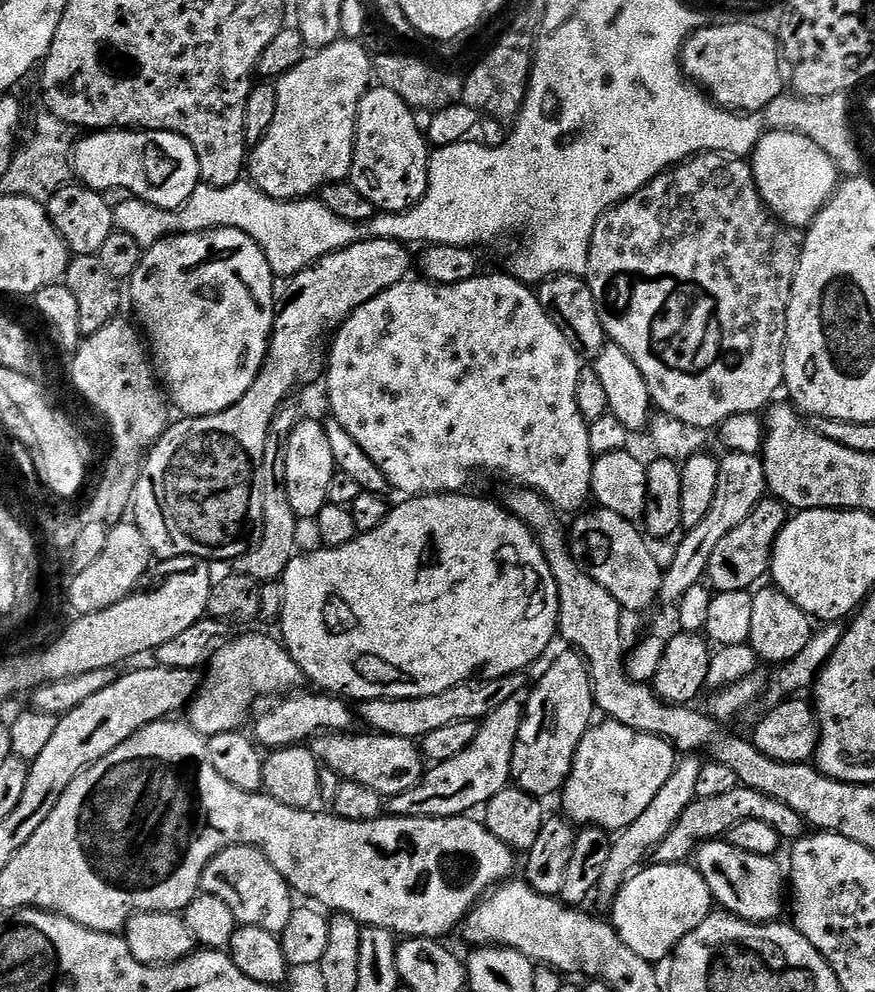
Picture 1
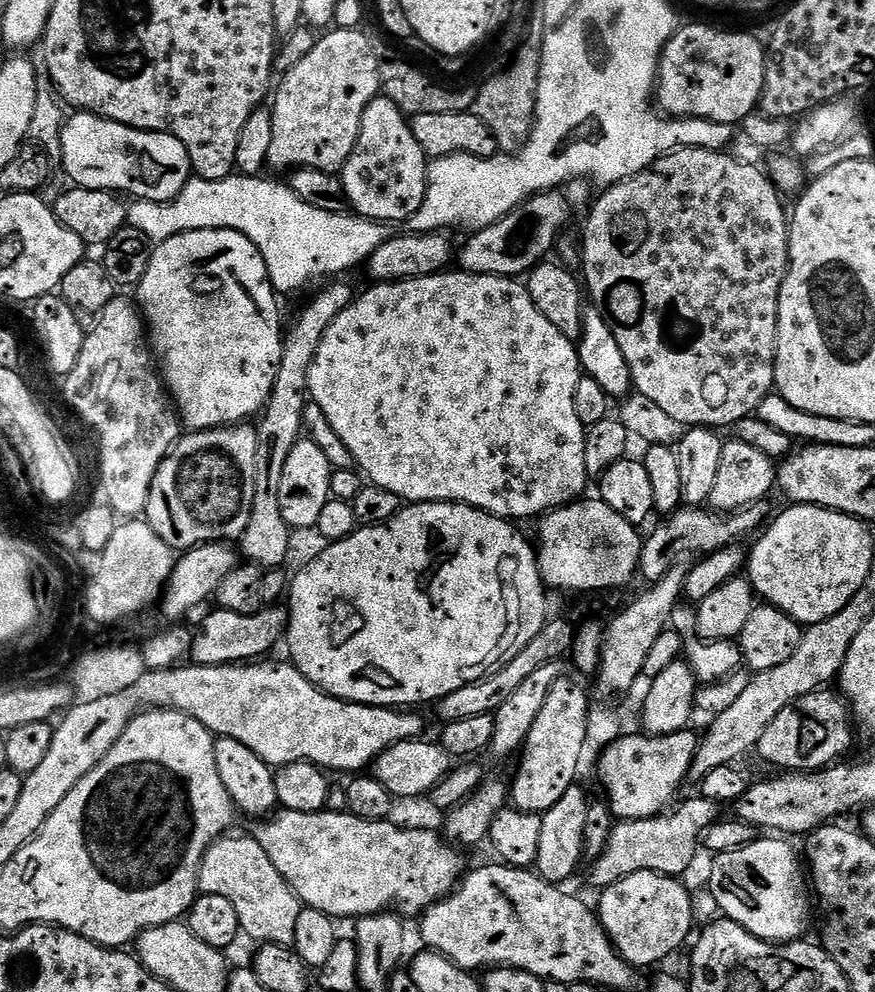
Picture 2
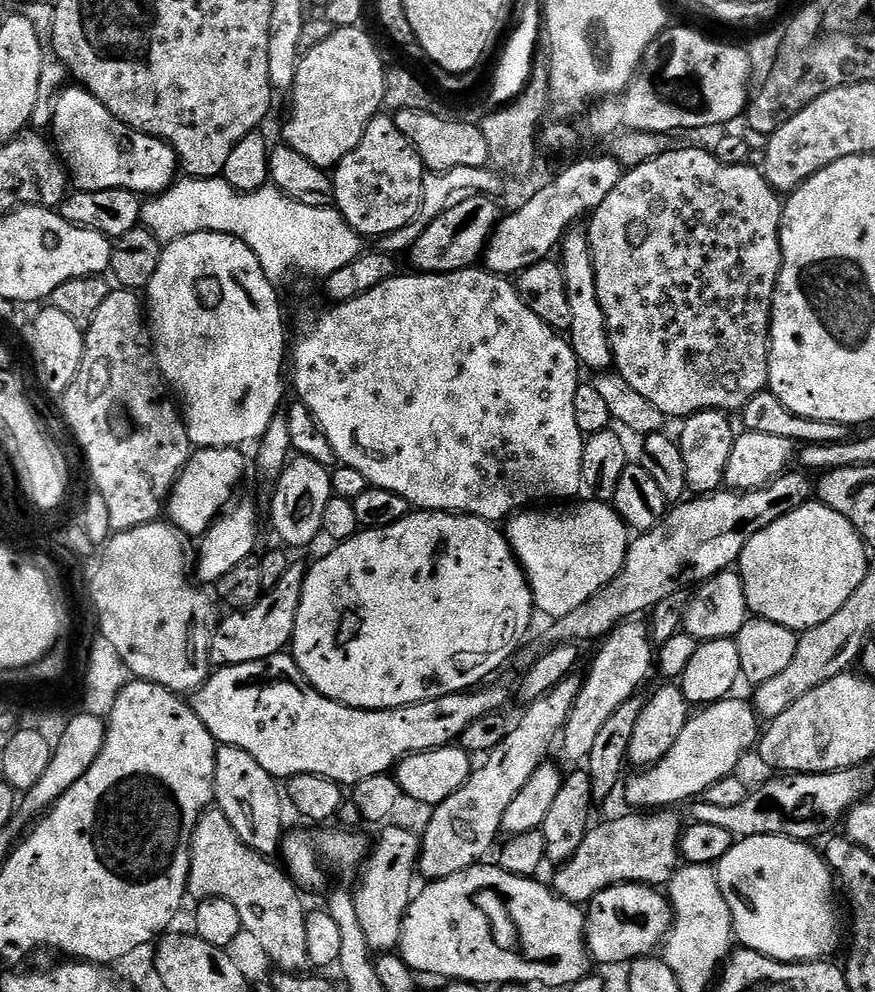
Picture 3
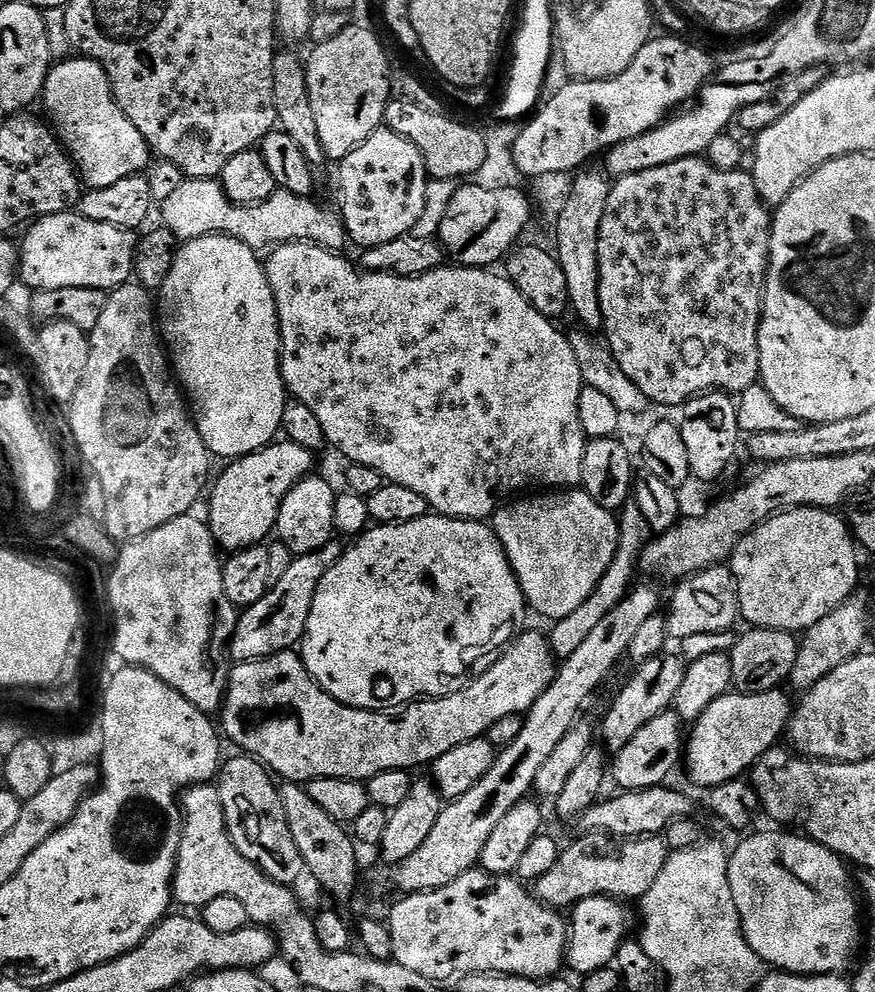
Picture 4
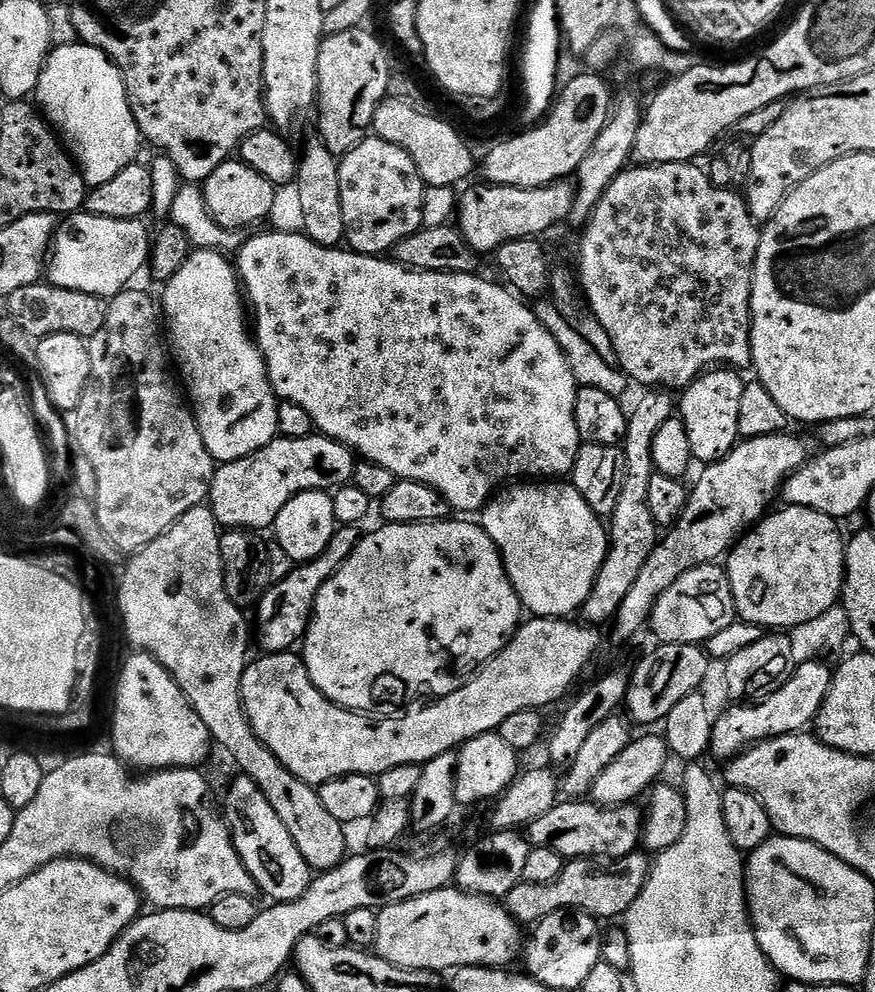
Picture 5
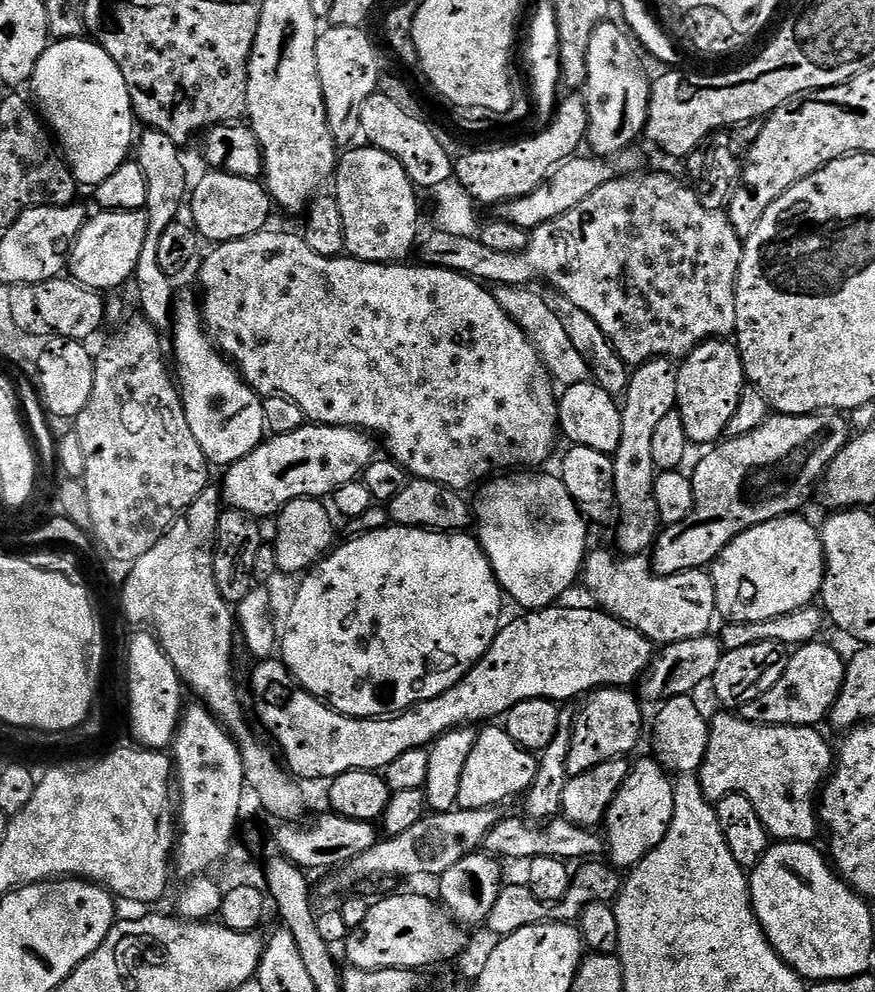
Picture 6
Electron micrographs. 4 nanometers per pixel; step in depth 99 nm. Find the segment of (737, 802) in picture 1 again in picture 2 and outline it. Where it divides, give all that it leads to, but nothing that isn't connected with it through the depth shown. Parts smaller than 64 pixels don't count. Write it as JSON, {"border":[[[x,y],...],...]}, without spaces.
{"border":[[[699,794],[693,796],[693,800],[681,799],[671,810],[659,816],[651,816],[649,820],[619,821],[609,834],[605,852],[591,865],[592,884],[596,890],[608,888],[624,876],[639,872],[683,877],[683,872],[691,866],[696,851],[701,851],[709,826],[716,823],[722,812],[721,805],[710,802]]]}

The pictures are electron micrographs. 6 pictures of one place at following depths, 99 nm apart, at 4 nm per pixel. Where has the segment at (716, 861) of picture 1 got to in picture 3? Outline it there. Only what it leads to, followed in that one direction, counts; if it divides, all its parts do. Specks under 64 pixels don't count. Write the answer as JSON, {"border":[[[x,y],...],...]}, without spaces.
{"border":[[[755,836],[745,840],[737,839],[731,850],[714,866],[718,886],[722,890],[722,898],[726,898],[726,906],[730,906],[734,936],[743,947],[754,950],[758,954],[768,956],[772,960],[781,960],[784,964],[806,964],[813,960],[824,960],[840,944],[840,928],[836,925],[836,908],[832,905],[832,888],[834,892],[834,877],[819,851],[812,849],[811,843],[802,840],[792,840],[788,836]]]}

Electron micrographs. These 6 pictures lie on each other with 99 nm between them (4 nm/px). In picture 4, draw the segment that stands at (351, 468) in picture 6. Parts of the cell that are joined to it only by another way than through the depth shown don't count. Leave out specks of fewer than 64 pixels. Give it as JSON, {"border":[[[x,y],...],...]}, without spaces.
{"border":[[[273,442],[249,456],[233,459],[229,463],[232,465],[217,478],[208,500],[206,523],[217,545],[221,549],[239,550],[267,541],[267,536],[273,535],[276,511],[283,496],[313,471],[312,460],[313,453],[287,442]]]}

